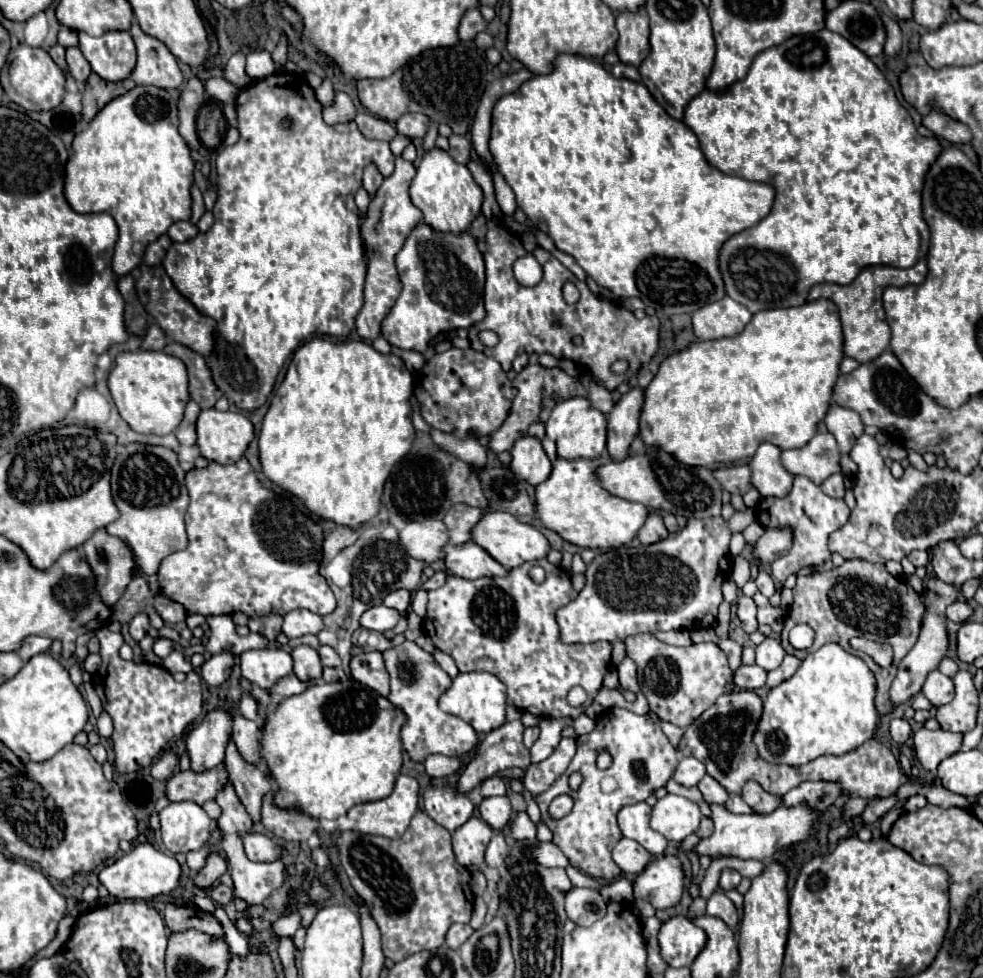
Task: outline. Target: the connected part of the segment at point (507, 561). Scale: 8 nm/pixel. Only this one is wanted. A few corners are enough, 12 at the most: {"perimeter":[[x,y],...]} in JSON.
{"perimeter":[[486,510],[472,530],[504,568],[540,560],[550,546],[532,524]]}

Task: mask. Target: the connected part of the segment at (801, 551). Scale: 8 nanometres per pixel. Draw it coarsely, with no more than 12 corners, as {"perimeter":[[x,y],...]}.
{"perimeter":[[794,478],[784,498],[762,498],[764,528],[790,528],[792,548],[770,564],[782,584],[830,560],[828,536],[848,522],[844,500]]}

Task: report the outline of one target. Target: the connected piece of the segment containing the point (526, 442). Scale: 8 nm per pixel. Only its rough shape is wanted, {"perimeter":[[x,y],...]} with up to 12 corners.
{"perimeter":[[518,438],[512,472],[536,486],[552,464],[538,438]]}

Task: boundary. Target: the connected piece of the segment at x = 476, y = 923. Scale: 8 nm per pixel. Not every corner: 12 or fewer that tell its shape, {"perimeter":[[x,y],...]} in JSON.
{"perimeter":[[476,898],[470,926],[480,928],[486,916],[486,902]]}

